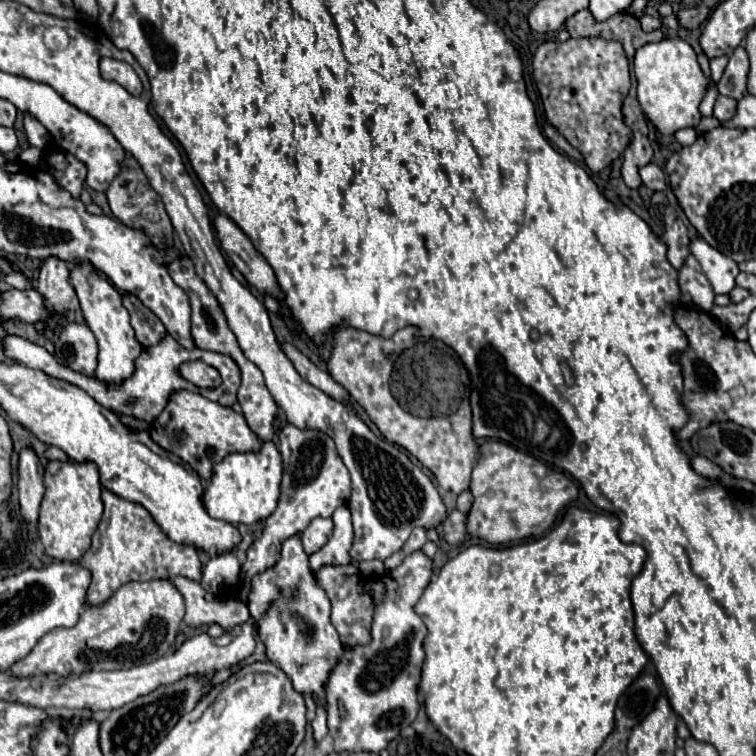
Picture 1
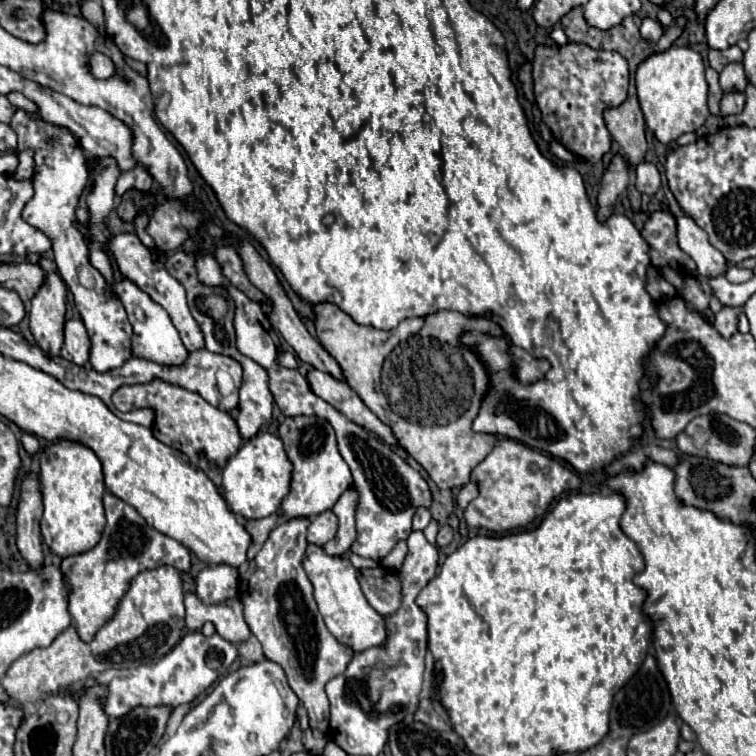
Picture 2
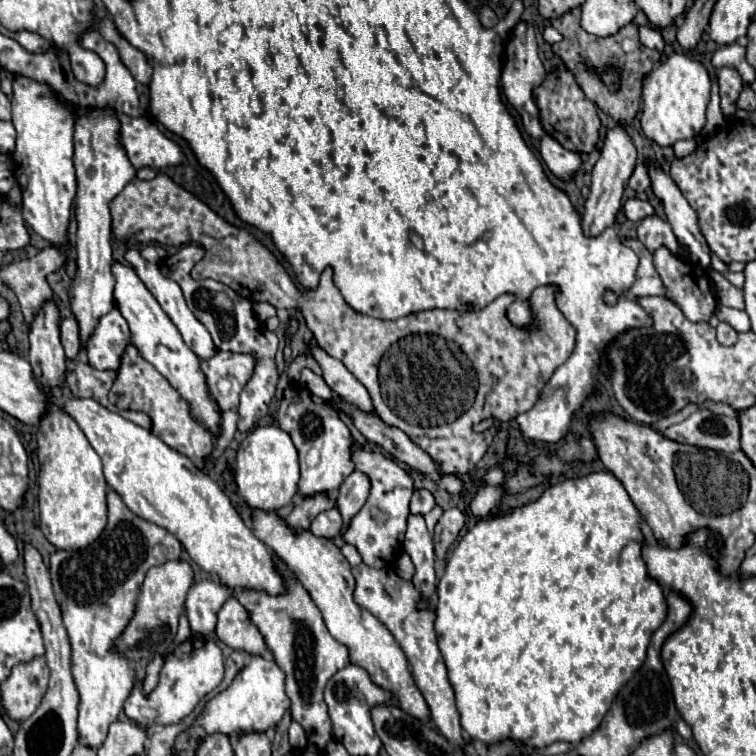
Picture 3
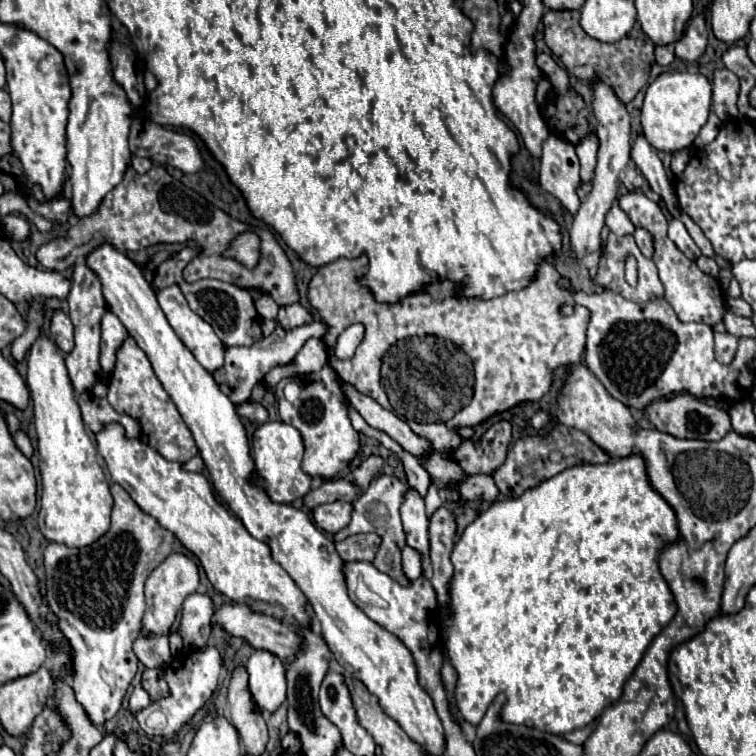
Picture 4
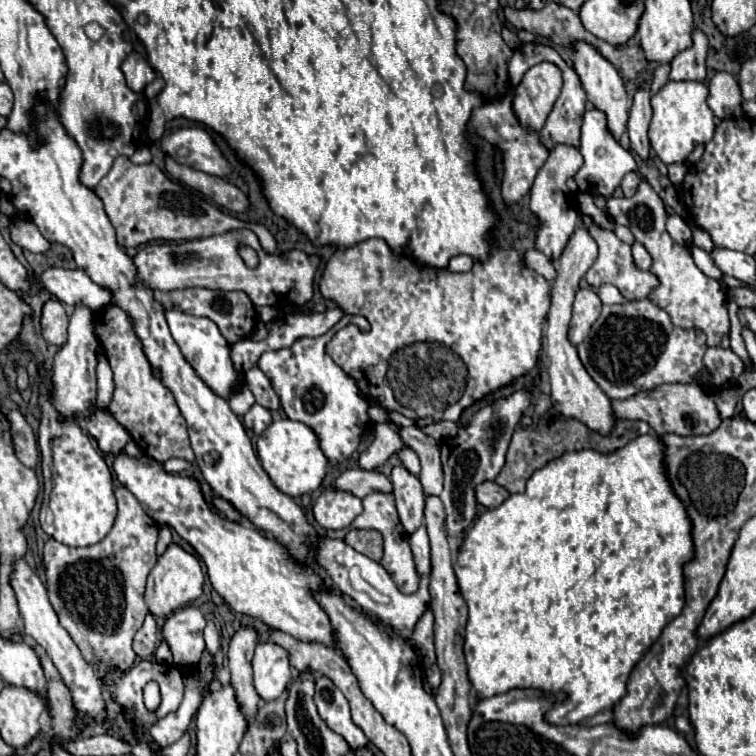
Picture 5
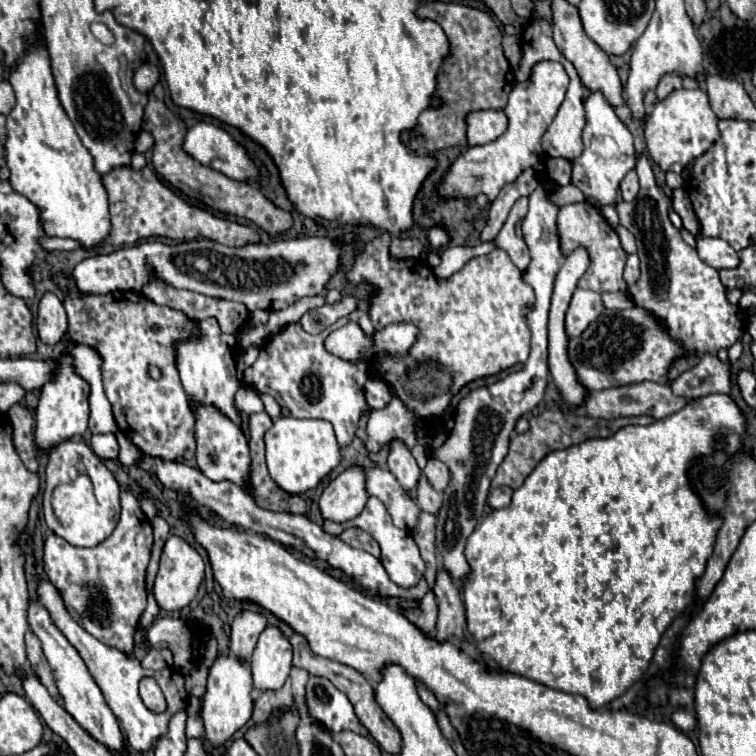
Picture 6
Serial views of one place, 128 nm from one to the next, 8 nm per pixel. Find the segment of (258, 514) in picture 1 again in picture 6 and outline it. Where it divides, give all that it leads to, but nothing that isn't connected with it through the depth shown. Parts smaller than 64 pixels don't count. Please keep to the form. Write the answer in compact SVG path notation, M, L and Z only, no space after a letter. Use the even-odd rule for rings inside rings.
M282 416L264 436L266 464L272 480L288 494L300 494L318 486L340 464L340 448L332 426L326 420L298 420Z

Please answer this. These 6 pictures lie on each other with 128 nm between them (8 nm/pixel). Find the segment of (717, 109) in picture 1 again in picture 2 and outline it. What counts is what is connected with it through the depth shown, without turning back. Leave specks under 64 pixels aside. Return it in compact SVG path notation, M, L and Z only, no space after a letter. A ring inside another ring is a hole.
M732 92L732 94L724 94L720 100L720 116L732 116L732 114L740 114L744 108L744 94L742 92Z

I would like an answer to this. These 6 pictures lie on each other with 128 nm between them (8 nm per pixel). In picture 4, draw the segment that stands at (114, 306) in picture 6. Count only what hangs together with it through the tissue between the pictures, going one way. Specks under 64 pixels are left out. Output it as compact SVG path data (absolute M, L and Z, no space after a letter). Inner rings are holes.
M132 338L124 340L124 344L120 346L116 356L118 356L116 366L114 366L114 372L110 374L110 386L108 386L108 402L112 404L112 408L116 412L124 412L124 414L136 418L142 426L140 438L148 446L156 448L164 458L176 460L180 464L192 460L198 454L192 432L184 424L184 420L182 420L176 404L170 400L168 392L162 388L160 380L156 378L156 374L152 370L150 360L138 348L136 340L132 340Z

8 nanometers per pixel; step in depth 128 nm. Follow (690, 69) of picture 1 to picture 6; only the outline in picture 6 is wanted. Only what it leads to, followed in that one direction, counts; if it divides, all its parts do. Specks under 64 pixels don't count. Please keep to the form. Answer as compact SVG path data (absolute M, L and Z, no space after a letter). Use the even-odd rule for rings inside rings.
M702 88L674 90L664 100L656 102L654 110L644 122L644 138L650 158L666 172L682 172L692 158L698 158L718 138L718 118L708 104L708 96Z

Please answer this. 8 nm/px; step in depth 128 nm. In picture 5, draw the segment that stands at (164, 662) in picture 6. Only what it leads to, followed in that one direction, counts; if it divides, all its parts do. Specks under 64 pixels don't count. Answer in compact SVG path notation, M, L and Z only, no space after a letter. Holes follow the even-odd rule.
M162 640L158 644L154 656L156 656L156 662L160 662L160 664L172 664L172 652L170 652L170 646L166 640Z

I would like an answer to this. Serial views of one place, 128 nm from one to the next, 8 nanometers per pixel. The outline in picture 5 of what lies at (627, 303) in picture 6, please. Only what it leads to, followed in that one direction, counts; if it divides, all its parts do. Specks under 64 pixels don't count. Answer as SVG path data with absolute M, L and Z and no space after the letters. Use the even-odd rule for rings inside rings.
M604 284L604 286L600 286L598 290L596 290L596 294L600 296L600 300L604 302L604 304L626 304L628 300L624 300L624 296L618 292L618 288L616 286L612 286L612 284Z

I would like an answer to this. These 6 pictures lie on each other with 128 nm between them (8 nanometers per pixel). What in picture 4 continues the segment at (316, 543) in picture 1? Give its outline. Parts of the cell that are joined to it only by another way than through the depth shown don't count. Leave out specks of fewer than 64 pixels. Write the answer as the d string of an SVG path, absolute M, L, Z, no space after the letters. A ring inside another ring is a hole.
M332 502L332 504L322 504L320 508L316 508L312 512L312 518L320 530L328 534L336 534L350 522L350 512L352 512L352 504Z

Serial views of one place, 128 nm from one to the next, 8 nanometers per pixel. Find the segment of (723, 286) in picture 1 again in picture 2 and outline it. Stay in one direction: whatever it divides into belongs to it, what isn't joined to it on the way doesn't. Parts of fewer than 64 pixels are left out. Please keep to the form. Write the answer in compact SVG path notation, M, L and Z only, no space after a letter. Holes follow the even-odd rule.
M688 216L678 218L678 244L696 262L702 276L718 278L728 272L728 262L722 252L708 242L708 234Z

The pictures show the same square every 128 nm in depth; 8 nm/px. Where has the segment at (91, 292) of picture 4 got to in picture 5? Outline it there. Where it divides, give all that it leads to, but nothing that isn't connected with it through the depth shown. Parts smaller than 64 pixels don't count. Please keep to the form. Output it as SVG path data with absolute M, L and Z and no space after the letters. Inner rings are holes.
M76 306L70 316L68 342L60 348L52 366L54 404L62 416L84 418L84 412L96 402L96 366L98 366L98 338L94 332L94 312L88 306Z

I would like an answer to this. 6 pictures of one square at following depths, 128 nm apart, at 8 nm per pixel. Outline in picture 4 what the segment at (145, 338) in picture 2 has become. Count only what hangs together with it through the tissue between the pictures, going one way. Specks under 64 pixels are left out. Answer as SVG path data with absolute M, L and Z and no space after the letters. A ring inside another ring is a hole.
M102 244L86 256L88 268L92 268L102 282L108 310L114 312L126 326L128 334L144 350L152 368L162 382L164 390L174 400L184 422L192 430L200 456L210 472L212 484L232 512L242 520L246 530L270 546L272 558L290 574L298 584L316 620L320 620L322 636L328 642L334 660L346 674L364 682L364 686L378 696L384 712L394 718L402 730L422 744L430 754L444 752L444 728L434 710L432 698L418 684L416 664L408 648L380 624L370 620L348 596L344 578L344 560L338 556L334 542L312 524L306 512L296 510L290 504L272 502L264 490L248 484L248 476L254 472L250 458L246 430L236 414L236 406L220 392L212 374L204 370L192 352L182 344L178 334L168 324L156 294L144 280L142 270L120 250L110 244Z

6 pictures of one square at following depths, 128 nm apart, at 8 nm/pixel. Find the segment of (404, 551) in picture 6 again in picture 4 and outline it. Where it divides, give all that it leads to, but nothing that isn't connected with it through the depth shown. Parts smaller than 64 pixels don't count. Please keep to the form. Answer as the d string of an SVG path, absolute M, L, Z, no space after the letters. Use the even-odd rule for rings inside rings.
M380 474L370 484L370 488L358 500L352 502L352 508L354 510L352 510L350 524L344 530L340 530L340 532L334 534L334 540L336 542L338 540L344 540L348 536L354 536L354 534L368 534L368 532L378 534L382 538L382 544L380 544L380 548L378 548L372 564L380 572L392 576L394 580L400 580L400 584L408 584L408 578L402 574L402 568L400 568L400 552L406 546L406 538L404 538L404 532L402 532L402 522L400 522L400 506L404 502L406 492L408 492L408 484L406 482L402 482L396 476Z

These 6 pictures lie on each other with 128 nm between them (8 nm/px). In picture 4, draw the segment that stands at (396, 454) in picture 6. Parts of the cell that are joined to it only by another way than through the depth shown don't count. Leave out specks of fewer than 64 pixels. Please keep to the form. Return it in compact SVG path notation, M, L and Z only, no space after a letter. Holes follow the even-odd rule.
M412 488L406 492L400 514L402 514L402 524L404 524L406 544L410 548L418 550L422 560L426 560L430 554L428 518L424 512L424 500L420 500L420 496L416 496L416 492L412 492Z

